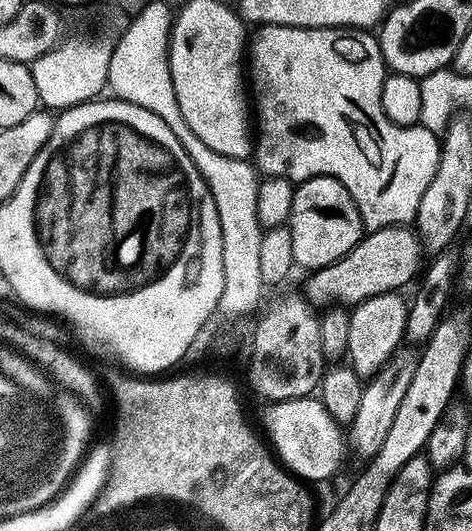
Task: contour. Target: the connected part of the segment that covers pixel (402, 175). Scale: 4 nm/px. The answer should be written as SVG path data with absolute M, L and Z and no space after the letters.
M261 26L253 31L248 42L248 82L252 87L252 110L256 115L256 141L253 143L252 158L257 169L266 176L280 176L295 184L306 182L316 176L328 176L340 180L344 188L352 196L356 208L362 217L362 225L367 231L379 230L385 226L400 226L415 221L417 209L420 208L421 197L427 191L436 168L439 157L440 138L421 124L416 126L401 126L388 116L384 116L382 103L382 85L386 79L388 67L382 59L382 50L378 47L378 39L365 29L349 29L340 27L288 27Z

